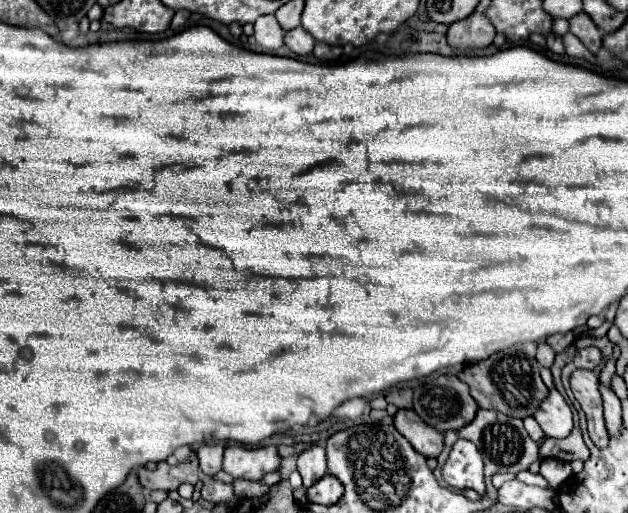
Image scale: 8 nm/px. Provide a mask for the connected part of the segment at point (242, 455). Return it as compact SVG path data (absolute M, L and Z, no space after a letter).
M228 445L224 451L224 471L232 477L260 481L266 473L280 467L276 445L260 449L242 449L240 445Z

